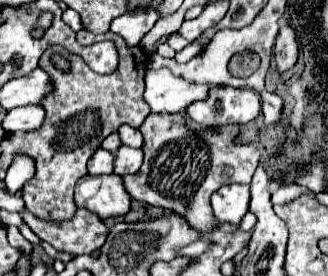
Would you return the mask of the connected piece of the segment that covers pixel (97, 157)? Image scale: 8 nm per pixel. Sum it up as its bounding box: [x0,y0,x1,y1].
[87,148,115,174]

